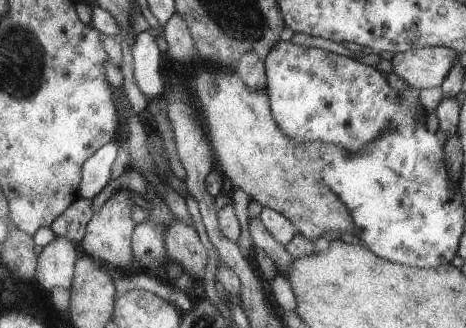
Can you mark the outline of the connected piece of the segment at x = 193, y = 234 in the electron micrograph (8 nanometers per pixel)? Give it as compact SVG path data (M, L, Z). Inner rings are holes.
M176 219L164 227L164 243L167 244L171 263L178 263L194 280L206 277L208 251L194 226Z

